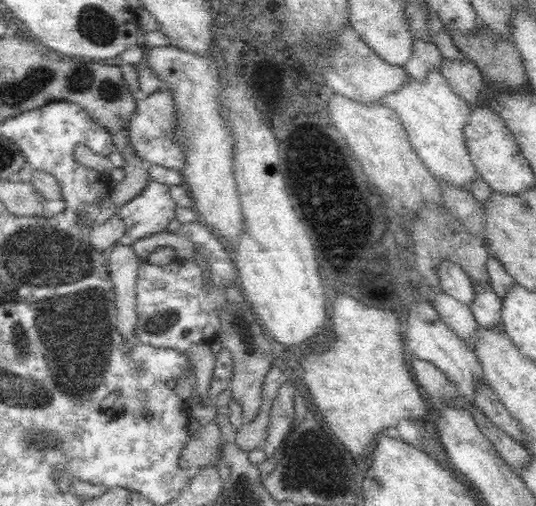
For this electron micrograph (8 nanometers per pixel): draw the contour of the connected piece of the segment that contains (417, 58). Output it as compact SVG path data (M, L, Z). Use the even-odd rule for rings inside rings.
M414 42L412 44L412 58L408 58L408 62L406 62L406 72L412 76L412 78L416 78L416 80L420 80L420 82L424 82L426 80L426 76L428 76L428 72L432 72L432 70L438 70L440 72L440 68L442 68L442 60L444 60L444 56L442 56L442 52L430 42L430 44L424 44L424 42Z

